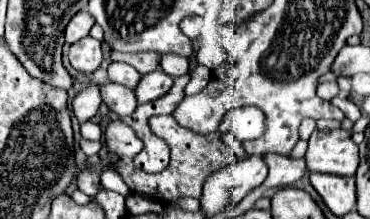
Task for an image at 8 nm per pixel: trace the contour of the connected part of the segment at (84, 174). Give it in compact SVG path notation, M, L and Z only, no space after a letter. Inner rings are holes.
M81 169L79 171L77 187L79 187L79 191L83 191L89 197L95 197L103 189L101 183L99 183L99 175L95 171L91 171L91 169Z

